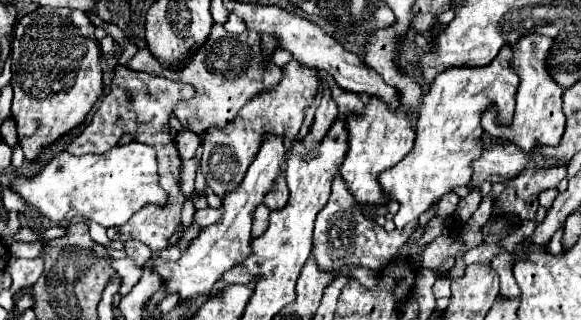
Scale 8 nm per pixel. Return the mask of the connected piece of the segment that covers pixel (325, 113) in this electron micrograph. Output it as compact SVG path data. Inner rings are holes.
M323 82L321 86L323 86L325 92L323 92L321 104L319 104L319 108L317 108L313 128L311 128L309 136L307 136L305 142L303 142L303 146L309 148L309 150L313 150L313 148L319 146L319 142L321 142L323 136L327 134L329 126L331 126L331 124L335 122L335 118L337 118L337 106L335 106L335 102L333 102L333 98L331 98L331 94L329 94L329 88L325 86L325 82Z

